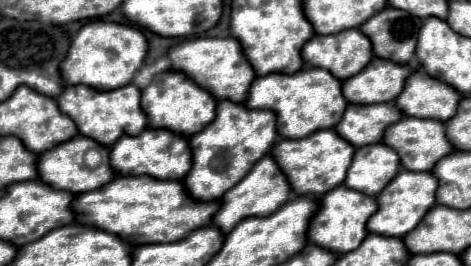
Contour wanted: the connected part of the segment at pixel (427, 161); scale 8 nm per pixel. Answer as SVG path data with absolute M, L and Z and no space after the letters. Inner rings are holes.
M402 118L396 124L386 128L386 134L382 138L382 142L386 146L390 146L392 150L398 152L400 156L400 166L404 170L414 170L414 172L430 172L434 162L438 162L438 158L444 158L446 154L452 152L450 142L446 142L446 134L444 134L444 124L438 120L424 120L424 118Z

